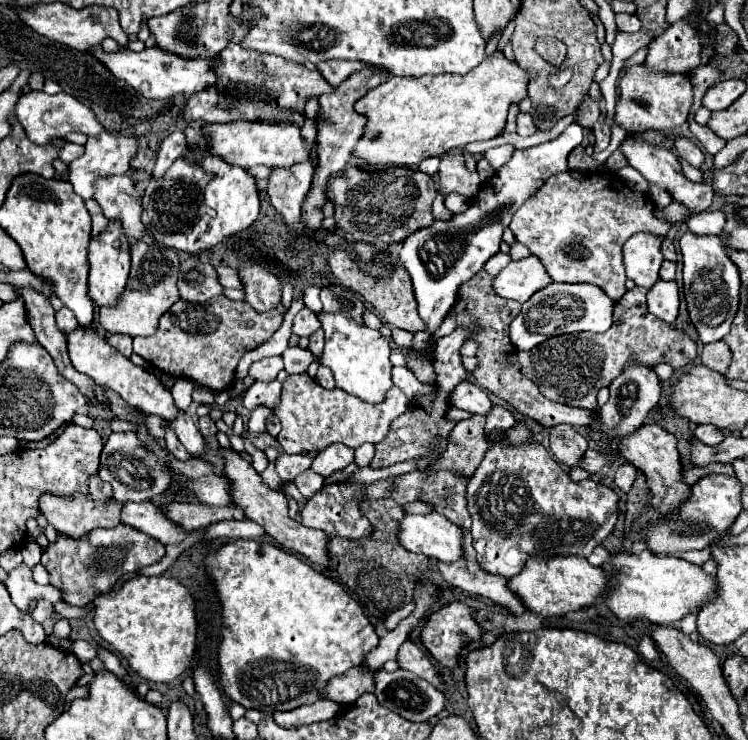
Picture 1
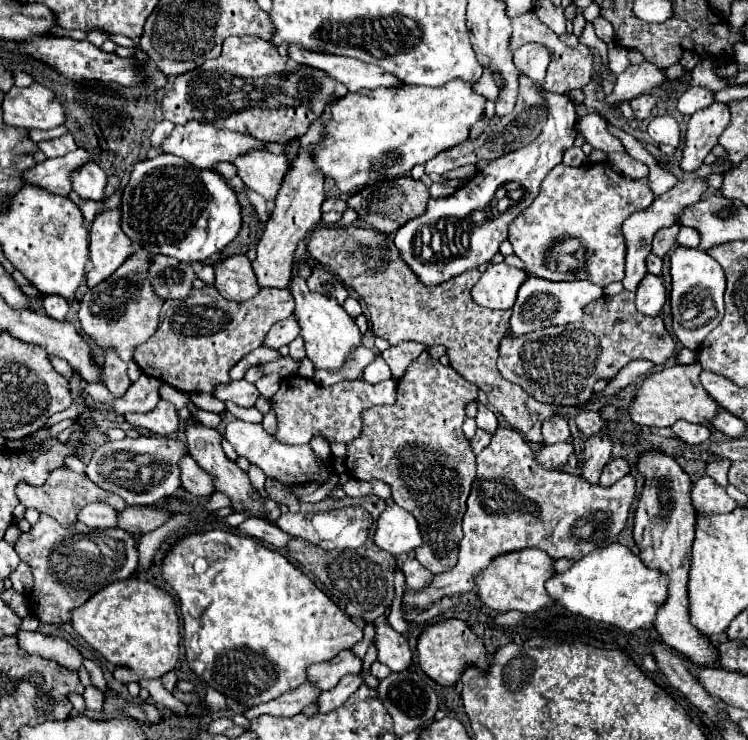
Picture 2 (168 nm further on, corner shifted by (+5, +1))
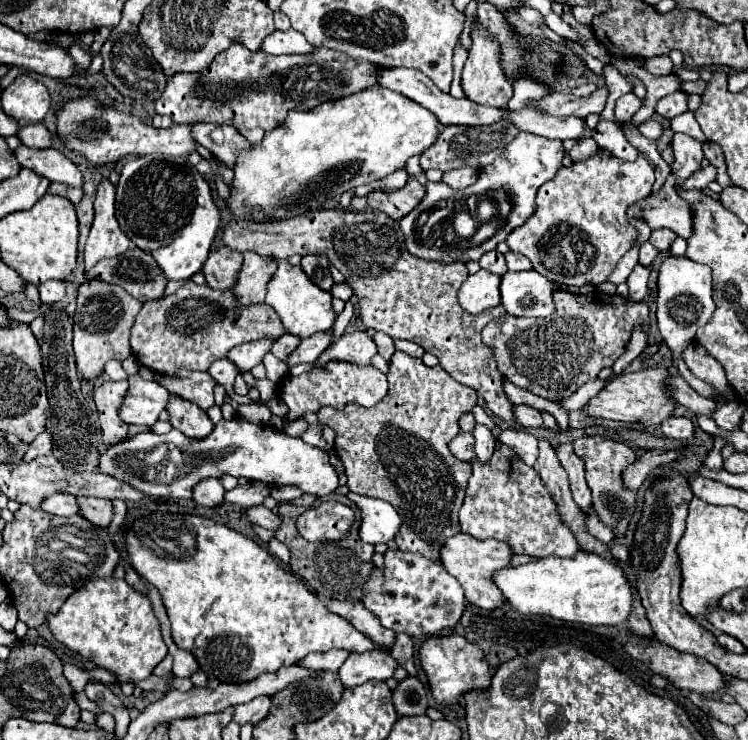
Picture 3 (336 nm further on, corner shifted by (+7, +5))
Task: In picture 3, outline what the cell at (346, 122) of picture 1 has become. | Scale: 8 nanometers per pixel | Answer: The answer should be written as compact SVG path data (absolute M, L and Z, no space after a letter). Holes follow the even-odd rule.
M244 253L244 265L234 285L234 295L242 305L262 303L266 297L266 285L274 277L274 257L258 257L258 253Z

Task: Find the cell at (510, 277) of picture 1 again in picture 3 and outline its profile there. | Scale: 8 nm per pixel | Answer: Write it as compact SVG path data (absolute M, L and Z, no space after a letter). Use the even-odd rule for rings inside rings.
M480 269L478 273L470 275L460 287L458 303L472 315L478 315L494 305L500 305L502 297L498 293L498 281L502 281L502 275Z

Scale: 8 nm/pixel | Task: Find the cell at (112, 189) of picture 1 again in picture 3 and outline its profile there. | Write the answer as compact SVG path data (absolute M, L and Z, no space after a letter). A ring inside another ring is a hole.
M22 145L14 153L22 167L36 171L38 175L48 177L50 181L58 181L78 189L82 189L84 185L84 175L80 167L72 163L66 155L62 155L58 149L30 149Z

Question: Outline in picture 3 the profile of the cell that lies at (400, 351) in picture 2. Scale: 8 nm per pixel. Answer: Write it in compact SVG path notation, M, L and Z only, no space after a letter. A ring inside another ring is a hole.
M376 333L374 335L374 341L376 341L376 345L378 345L378 353L384 357L384 359L390 359L392 355L394 355L394 351L396 351L396 347L394 347L394 341L390 339L390 337L386 337L386 333Z

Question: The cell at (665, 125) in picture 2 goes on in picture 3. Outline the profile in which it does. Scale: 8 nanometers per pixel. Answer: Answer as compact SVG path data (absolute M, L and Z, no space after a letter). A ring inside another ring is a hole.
M646 121L646 123L642 123L640 127L640 133L644 135L644 137L648 137L648 139L660 139L660 135L664 133L664 127L658 123L658 121Z

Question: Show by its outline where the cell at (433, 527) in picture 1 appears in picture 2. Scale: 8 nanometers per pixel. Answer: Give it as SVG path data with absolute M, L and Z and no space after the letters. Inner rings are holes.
M386 505L376 523L374 543L392 555L412 553L416 545L420 545L420 529L416 519L398 505Z

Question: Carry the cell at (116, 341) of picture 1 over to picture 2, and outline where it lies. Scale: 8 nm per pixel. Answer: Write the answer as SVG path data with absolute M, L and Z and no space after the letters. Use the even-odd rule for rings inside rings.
M106 353L104 355L102 373L104 373L104 385L112 393L112 397L118 399L128 391L130 379L126 375L126 363L120 361L114 353Z

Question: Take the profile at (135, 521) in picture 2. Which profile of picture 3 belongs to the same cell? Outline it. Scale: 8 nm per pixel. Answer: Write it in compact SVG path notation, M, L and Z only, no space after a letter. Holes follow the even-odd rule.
M78 497L78 505L82 509L82 517L86 517L98 527L110 527L114 517L112 501L98 497Z

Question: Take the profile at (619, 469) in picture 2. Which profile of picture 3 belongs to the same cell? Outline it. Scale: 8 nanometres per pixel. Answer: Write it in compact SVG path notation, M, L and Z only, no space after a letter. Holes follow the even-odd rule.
M596 435L596 437L578 437L574 441L574 451L586 461L586 481L592 491L592 503L598 509L600 519L616 531L616 537L622 537L626 533L626 527L632 519L634 513L634 503L636 503L636 491L628 491L622 487L620 473L626 465L634 463L636 453L632 447L618 439L610 439L606 435Z

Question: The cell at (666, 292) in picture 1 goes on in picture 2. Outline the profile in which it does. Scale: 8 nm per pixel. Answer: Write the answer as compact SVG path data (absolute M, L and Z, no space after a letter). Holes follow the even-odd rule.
M648 273L636 289L636 307L640 309L640 313L652 317L660 313L664 301L666 301L666 289L662 285L662 279Z

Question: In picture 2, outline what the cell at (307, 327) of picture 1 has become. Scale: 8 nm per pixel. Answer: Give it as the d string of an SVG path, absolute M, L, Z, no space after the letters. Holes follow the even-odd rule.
M288 317L288 319L284 319L284 321L278 321L278 323L268 331L268 335L266 335L266 339L264 339L262 345L268 347L268 349L278 351L282 345L292 343L296 337L298 337L298 333L296 333L296 321L292 321L292 317Z

